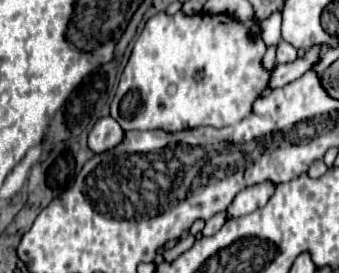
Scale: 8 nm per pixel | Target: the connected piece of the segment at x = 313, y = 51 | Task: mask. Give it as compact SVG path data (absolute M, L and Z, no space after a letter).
M317 44L313 48L309 48L305 52L305 56L289 62L289 64L277 64L275 70L273 70L273 78L269 82L271 88L279 88L279 86L285 86L297 78L301 78L309 68L313 68L315 64L319 64L321 60L321 52L323 52L323 44Z

